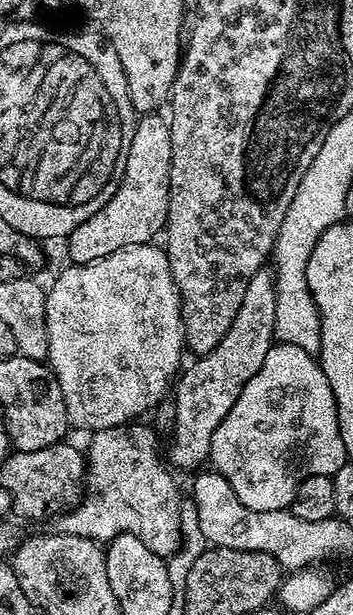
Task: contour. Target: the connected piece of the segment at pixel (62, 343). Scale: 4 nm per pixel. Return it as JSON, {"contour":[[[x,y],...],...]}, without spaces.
{"contour":[[[158,243],[138,244],[117,250],[97,262],[88,264],[71,264],[67,269],[52,282],[47,293],[47,333],[49,334],[49,350],[47,351],[46,363],[54,372],[57,382],[61,386],[61,394],[65,398],[65,410],[68,421],[79,428],[87,428],[88,433],[100,432],[113,426],[130,424],[138,421],[150,413],[159,405],[161,397],[168,395],[173,381],[180,375],[181,365],[184,363],[185,353],[185,330],[183,329],[183,300],[179,296],[179,287],[173,282],[173,274],[169,266],[169,258]]]}

